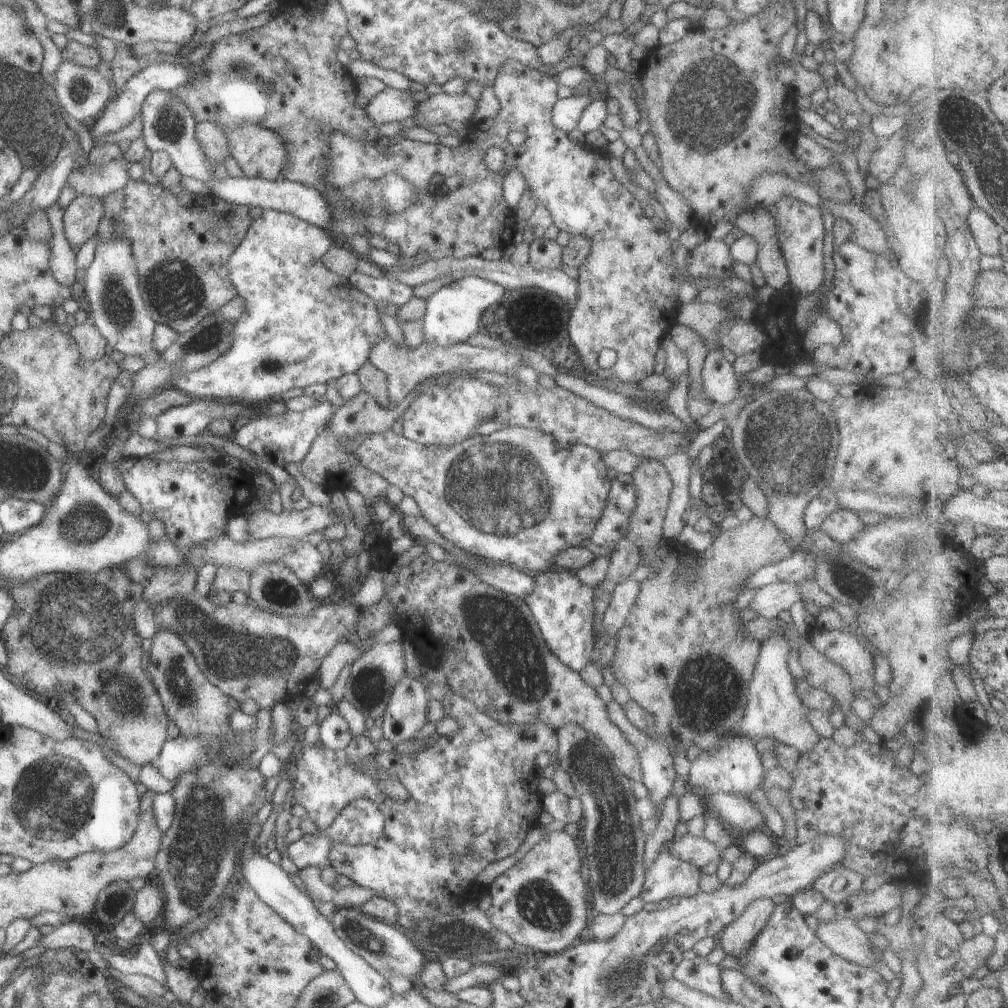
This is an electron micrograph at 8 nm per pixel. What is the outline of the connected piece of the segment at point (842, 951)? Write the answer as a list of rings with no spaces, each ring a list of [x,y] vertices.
[[[832,917],[823,922],[815,937],[829,948],[832,954],[861,966],[871,966],[869,940],[850,919]]]

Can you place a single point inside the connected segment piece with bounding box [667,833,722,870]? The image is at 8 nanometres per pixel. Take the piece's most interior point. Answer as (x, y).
(695, 850)

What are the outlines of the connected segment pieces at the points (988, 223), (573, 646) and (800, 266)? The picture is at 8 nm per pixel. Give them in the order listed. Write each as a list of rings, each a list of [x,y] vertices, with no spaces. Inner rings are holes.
[[[977,205],[970,211],[968,224],[980,252],[989,257],[999,256],[1002,250],[1000,237],[1004,232],[1000,225]]]
[[[549,568],[535,578],[534,590],[525,600],[525,610],[535,619],[541,633],[541,646],[573,673],[579,673],[592,659],[592,592],[583,587],[576,577],[557,568]]]
[[[784,197],[776,204],[767,208],[776,221],[776,236],[779,249],[783,256],[788,282],[800,290],[800,297],[805,293],[816,293],[818,285],[822,281],[822,248],[823,248],[823,227],[821,214],[818,208],[801,203],[792,197]]]

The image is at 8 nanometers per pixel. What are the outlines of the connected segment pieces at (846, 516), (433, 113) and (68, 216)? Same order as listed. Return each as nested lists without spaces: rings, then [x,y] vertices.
[[[837,508],[823,520],[820,530],[841,545],[852,542],[863,530],[865,524],[854,511]]]
[[[440,92],[437,95],[432,95],[430,98],[422,103],[418,103],[417,111],[413,116],[413,119],[418,119],[421,127],[425,124],[442,124],[452,121],[465,121],[469,119],[477,108],[477,103],[479,99],[474,99],[470,95],[467,95],[465,92],[463,94],[446,94]]]
[[[77,195],[62,212],[62,232],[74,254],[98,232],[102,198]]]

